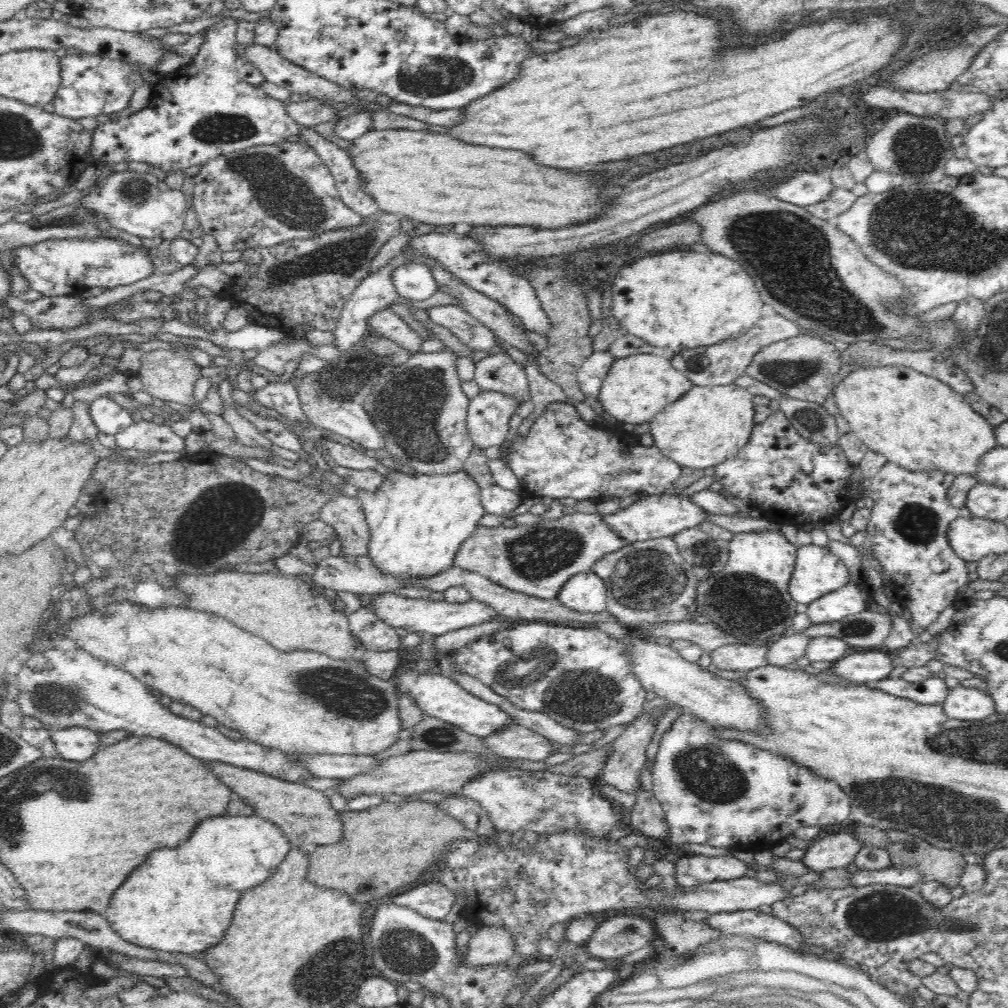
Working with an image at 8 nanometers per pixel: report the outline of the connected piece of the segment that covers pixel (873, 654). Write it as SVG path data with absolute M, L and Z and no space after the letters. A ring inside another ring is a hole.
M866 650L842 656L828 667L828 672L838 675L839 678L863 684L887 679L894 669L894 661L887 652Z

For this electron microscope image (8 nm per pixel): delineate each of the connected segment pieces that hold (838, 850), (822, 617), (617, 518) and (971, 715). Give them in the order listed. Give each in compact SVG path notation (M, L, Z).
M842 827L837 834L827 835L824 838L817 836L812 840L801 860L805 866L817 873L842 867L848 868L851 867L852 860L856 858L862 847L862 842L852 835L850 828Z
M848 582L844 588L810 602L806 613L813 624L836 622L848 615L865 611L871 600L871 590L868 587Z
M652 495L637 500L630 506L618 509L616 512L601 515L610 525L612 531L626 543L647 541L653 538L674 536L683 530L698 527L699 524L708 521L708 513L698 503L694 503L689 496L680 495Z
M958 685L949 690L946 701L941 705L945 714L956 720L985 720L995 714L995 701L989 693Z

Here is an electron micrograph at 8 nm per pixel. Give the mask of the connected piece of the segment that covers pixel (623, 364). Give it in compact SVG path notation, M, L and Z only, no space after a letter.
M662 352L659 354L634 354L617 358L608 371L608 376L599 390L599 401L603 410L608 411L621 424L642 424L650 422L668 404L684 396L693 384L688 377L674 368Z

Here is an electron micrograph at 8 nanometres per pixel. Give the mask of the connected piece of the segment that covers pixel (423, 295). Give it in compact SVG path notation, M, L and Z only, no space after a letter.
M411 263L397 267L392 282L398 294L410 301L426 300L438 290L435 277L424 264Z

